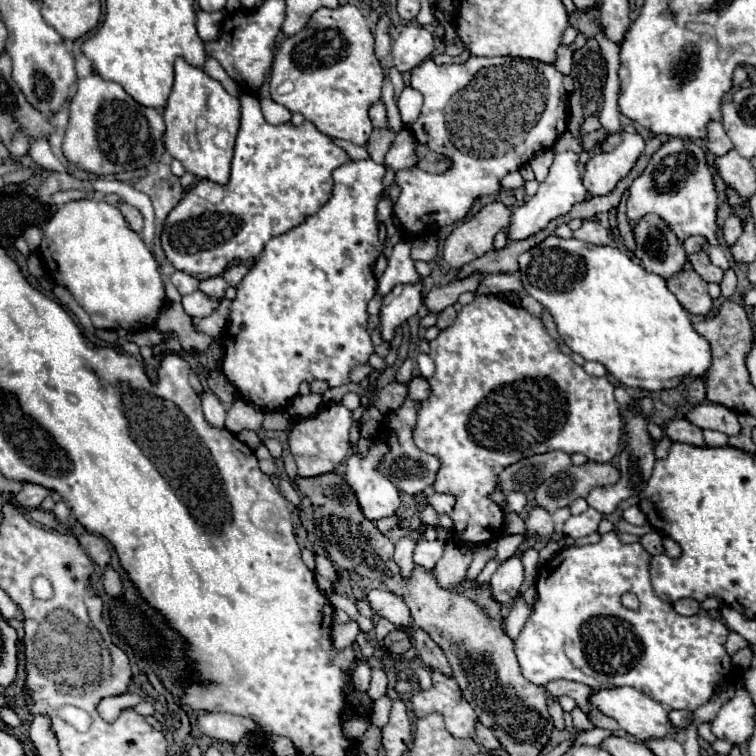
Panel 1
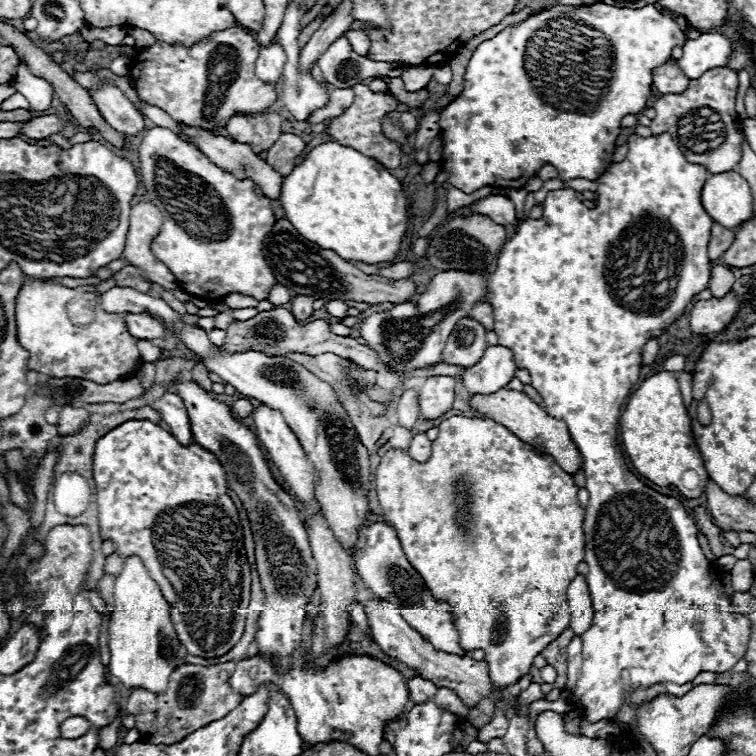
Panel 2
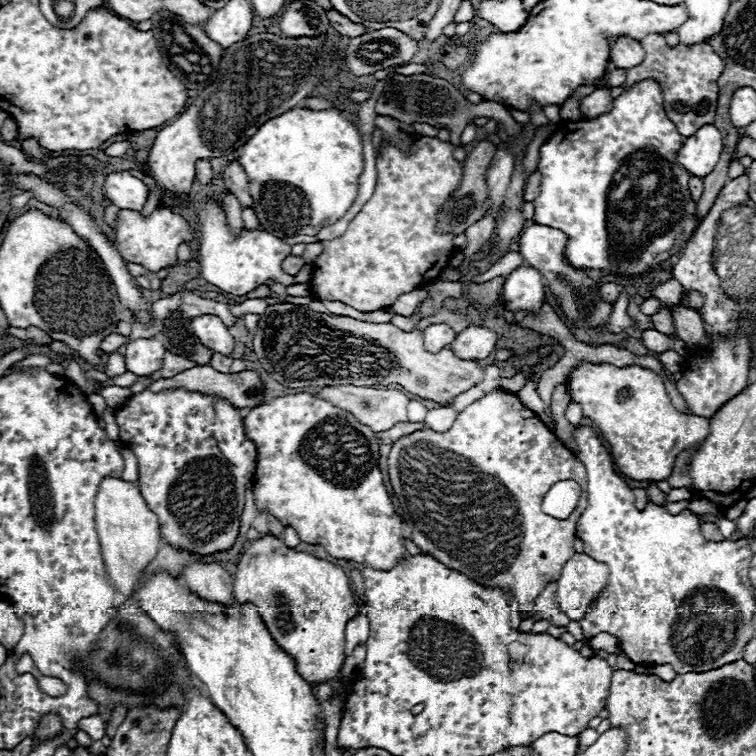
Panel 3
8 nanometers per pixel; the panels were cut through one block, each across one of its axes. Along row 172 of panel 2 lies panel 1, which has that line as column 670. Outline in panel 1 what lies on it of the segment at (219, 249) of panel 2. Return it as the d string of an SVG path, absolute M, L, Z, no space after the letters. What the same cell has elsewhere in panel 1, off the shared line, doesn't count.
M670 138L662 148L650 158L646 170L634 180L628 196L628 220L634 228L646 214L660 216L668 228L684 242L688 236L704 236L710 246L718 246L718 224L716 208L718 196L714 188L714 178L706 162L706 152L692 140Z

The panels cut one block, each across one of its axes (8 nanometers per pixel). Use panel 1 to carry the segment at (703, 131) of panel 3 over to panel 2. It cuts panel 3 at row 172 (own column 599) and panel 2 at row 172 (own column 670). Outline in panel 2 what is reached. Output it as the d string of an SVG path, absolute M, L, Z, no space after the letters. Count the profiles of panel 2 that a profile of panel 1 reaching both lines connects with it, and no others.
M738 172L710 174L702 188L702 206L714 222L724 228L738 228L752 216L752 192Z

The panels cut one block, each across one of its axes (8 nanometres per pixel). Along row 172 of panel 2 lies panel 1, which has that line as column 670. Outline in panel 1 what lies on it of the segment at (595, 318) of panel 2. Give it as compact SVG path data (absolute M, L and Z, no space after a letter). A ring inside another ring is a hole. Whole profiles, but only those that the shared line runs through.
M616 530L604 534L596 544L562 548L540 568L536 590L538 598L532 606L532 614L516 638L516 656L524 678L538 686L560 678L588 684L594 690L630 686L668 708L694 712L698 706L706 704L726 680L732 680L732 676L734 682L740 680L724 646L730 634L728 626L710 612L680 616L670 602L660 600L650 582L650 554L642 544L622 544ZM624 592L634 592L638 596L638 610L622 606L620 596Z

